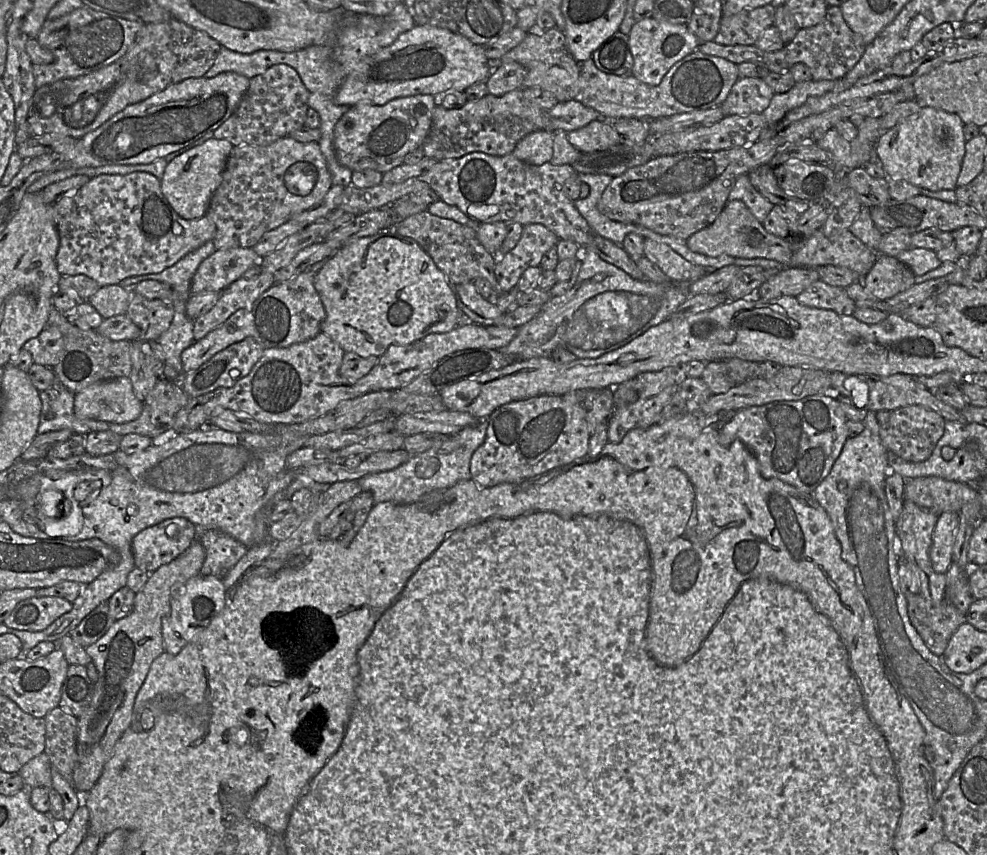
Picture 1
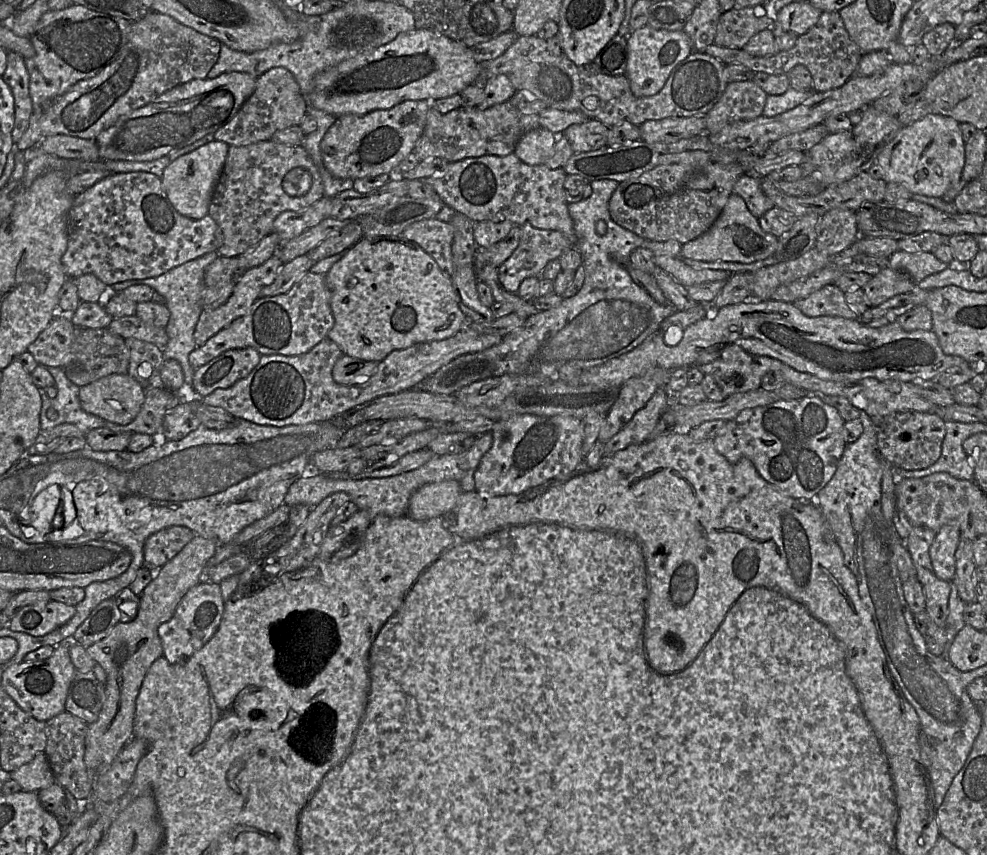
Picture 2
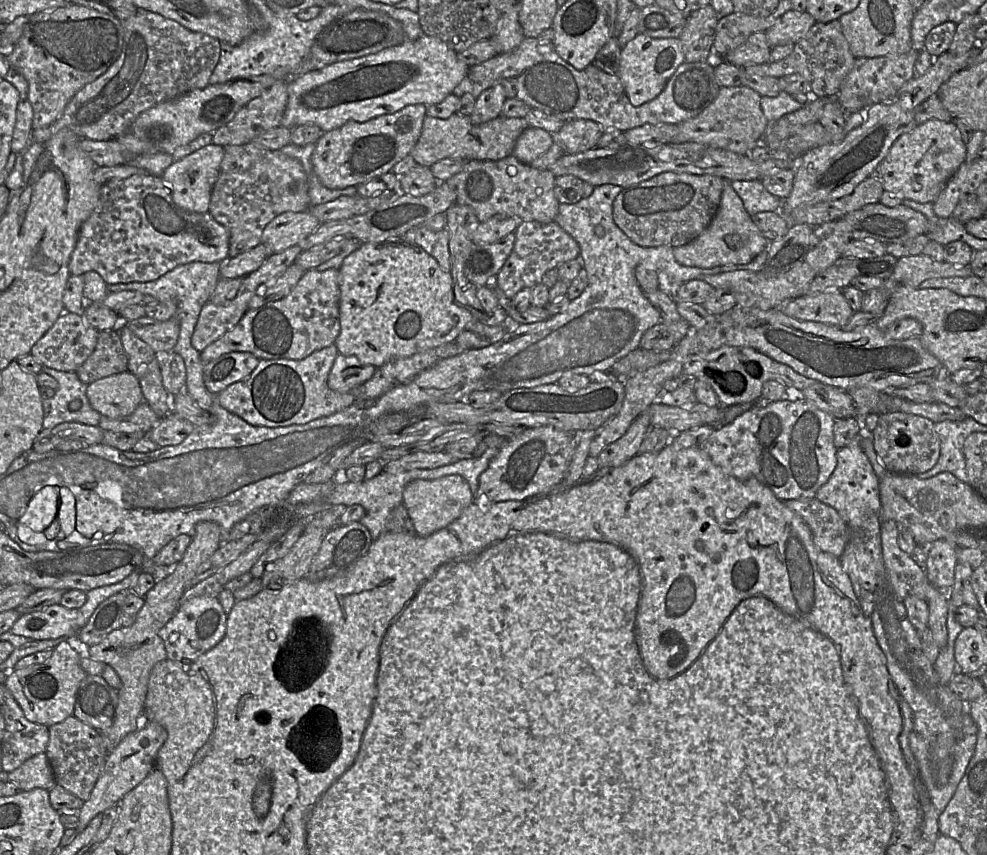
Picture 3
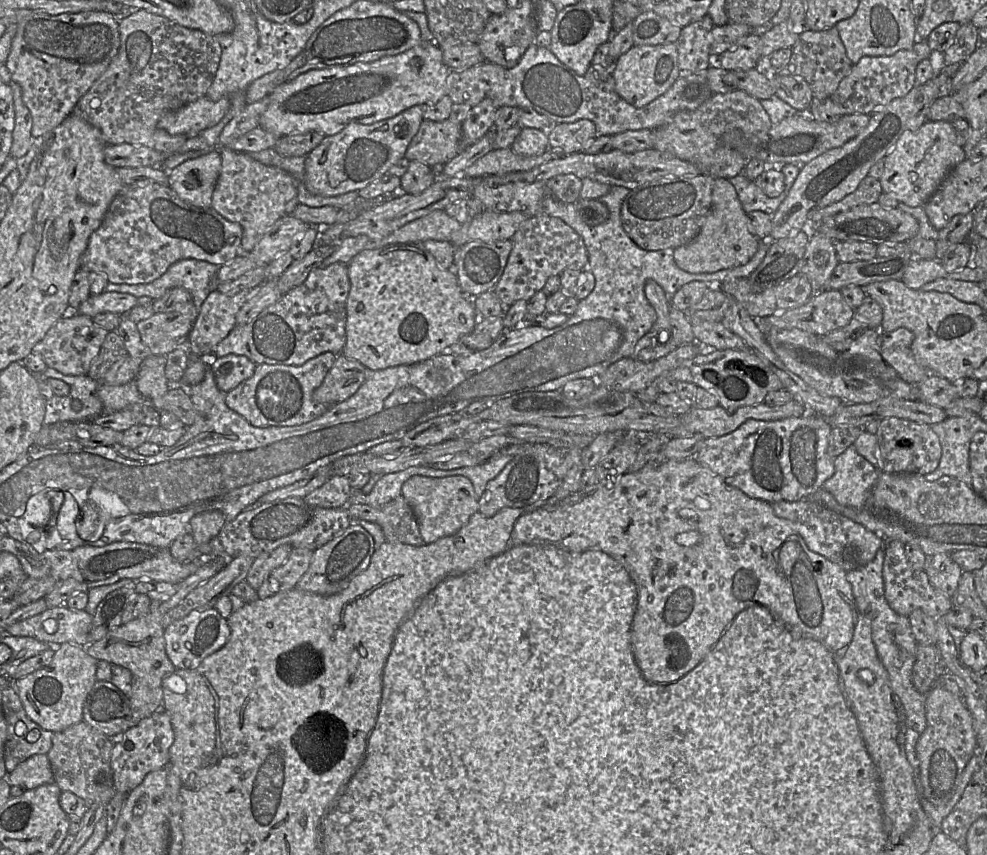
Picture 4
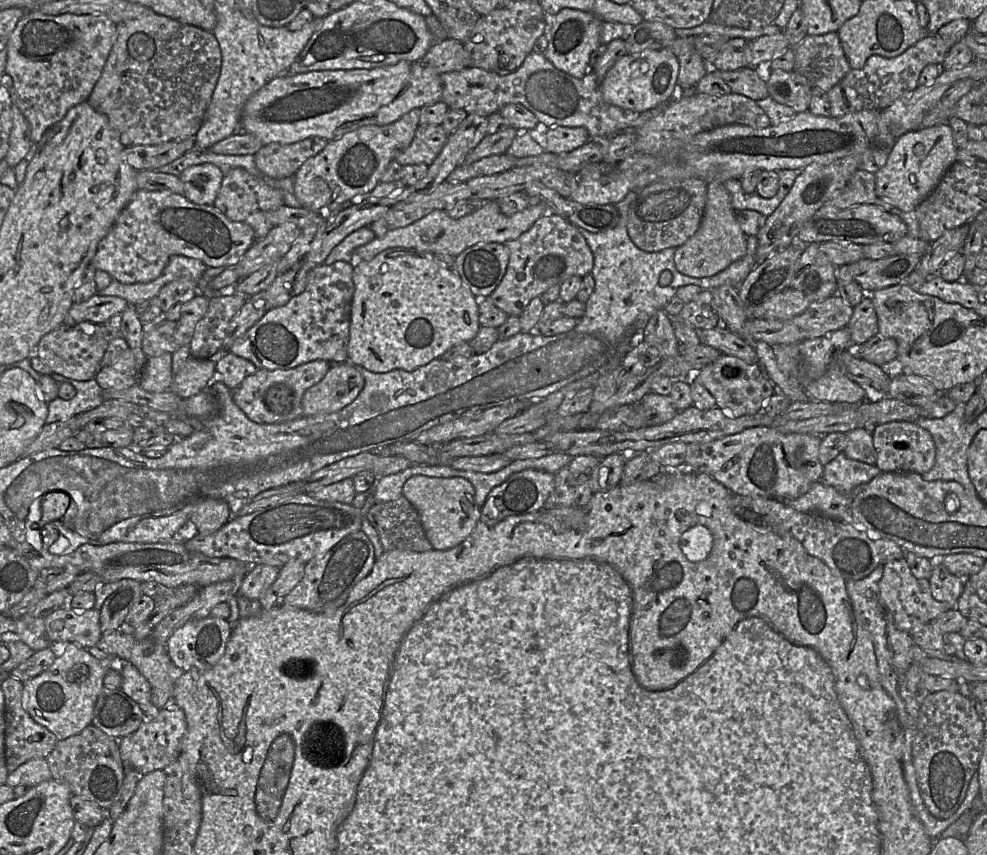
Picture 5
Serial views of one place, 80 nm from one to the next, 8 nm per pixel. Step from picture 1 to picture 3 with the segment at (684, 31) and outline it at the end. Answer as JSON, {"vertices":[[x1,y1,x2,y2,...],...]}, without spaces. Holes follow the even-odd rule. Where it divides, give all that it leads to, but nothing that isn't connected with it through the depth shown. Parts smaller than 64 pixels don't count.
{"vertices":[[638,33,622,48,617,75,630,103,637,107,657,97,683,62,685,57,678,38,651,38]]}

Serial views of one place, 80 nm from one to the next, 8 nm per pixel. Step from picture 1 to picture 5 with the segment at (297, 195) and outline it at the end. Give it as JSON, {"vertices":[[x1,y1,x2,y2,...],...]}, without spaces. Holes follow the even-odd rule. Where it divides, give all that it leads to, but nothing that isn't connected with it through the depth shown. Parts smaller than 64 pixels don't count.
{"vertices":[[234,168,223,176,213,205,230,220,248,224,253,229,256,240,259,240,275,227,267,220,267,213,285,204,284,195,280,189,271,187,263,179,243,168]]}

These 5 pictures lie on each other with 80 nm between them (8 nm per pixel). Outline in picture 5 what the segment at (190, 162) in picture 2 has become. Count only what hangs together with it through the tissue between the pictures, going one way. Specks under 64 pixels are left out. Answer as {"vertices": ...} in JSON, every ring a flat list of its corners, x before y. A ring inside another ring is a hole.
{"vertices":[[204,163,185,169,179,176,184,185,183,195,200,205,213,205,224,174,214,164]]}

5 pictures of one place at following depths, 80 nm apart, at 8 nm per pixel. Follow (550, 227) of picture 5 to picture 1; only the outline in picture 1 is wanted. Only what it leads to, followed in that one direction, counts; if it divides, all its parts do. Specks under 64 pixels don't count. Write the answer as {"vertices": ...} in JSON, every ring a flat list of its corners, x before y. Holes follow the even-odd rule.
{"vertices":[[541,224,523,225,521,237,515,247,496,258,494,273,502,291,508,292,515,287,527,268,539,266,543,255,556,246,558,240,556,234]]}

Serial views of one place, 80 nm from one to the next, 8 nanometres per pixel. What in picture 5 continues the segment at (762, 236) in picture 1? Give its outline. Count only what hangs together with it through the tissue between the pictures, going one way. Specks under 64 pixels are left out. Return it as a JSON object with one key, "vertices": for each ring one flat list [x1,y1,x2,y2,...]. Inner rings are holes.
{"vertices":[[708,183,701,224,695,234,675,250,674,264,680,273,694,278,711,277,745,255,747,236,740,228,734,213,731,195,724,183]]}

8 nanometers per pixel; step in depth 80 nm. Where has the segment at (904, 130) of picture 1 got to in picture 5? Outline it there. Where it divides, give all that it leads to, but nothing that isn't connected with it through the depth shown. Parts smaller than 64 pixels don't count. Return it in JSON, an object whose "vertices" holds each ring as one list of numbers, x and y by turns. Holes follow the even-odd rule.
{"vertices":[[948,123,905,133,890,149,886,165,875,174,877,196,902,211,914,211,957,161,957,153]]}

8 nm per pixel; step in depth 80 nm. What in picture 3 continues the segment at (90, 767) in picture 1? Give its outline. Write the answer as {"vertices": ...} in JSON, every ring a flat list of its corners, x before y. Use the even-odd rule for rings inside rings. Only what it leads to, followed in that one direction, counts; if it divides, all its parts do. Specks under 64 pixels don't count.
{"vertices":[[211,521,199,522,183,558,171,568,166,577,159,578,155,586,145,595,144,605,138,612,135,622,128,627,113,630,100,643,89,647,90,657,110,665,122,681,122,687,118,690,118,704,113,724,106,730,100,731,107,741,108,755,126,735,139,729,140,719,144,721,144,703,151,670,155,664,168,659,159,631,174,616,179,601,198,568,219,549,221,544,221,527]]}

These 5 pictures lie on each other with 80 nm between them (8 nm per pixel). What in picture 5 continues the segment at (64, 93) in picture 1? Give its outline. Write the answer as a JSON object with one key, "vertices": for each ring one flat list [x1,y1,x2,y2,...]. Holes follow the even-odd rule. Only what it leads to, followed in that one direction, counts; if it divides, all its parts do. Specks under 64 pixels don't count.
{"vertices":[[156,13,125,20,117,24,112,50,87,102,107,117,125,147,186,140,195,136,202,125,221,63,219,43,210,31]]}

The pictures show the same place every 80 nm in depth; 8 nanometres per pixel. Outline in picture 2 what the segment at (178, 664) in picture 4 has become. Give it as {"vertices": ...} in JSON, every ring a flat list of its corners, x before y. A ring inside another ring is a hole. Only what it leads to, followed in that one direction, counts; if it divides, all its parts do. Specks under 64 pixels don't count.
{"vertices":[[202,580,189,589,179,602,173,617,158,628,163,656,170,663,180,663,200,650,217,631,224,612,224,604,220,584]]}

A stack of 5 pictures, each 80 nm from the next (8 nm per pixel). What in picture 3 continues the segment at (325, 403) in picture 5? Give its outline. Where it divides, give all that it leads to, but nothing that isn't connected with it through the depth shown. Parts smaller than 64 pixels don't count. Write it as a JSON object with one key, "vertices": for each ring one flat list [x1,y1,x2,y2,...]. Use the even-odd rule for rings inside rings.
{"vertices":[[338,354,329,372,327,384,331,390,346,393,369,380,375,370,375,366,364,364,355,356]]}

